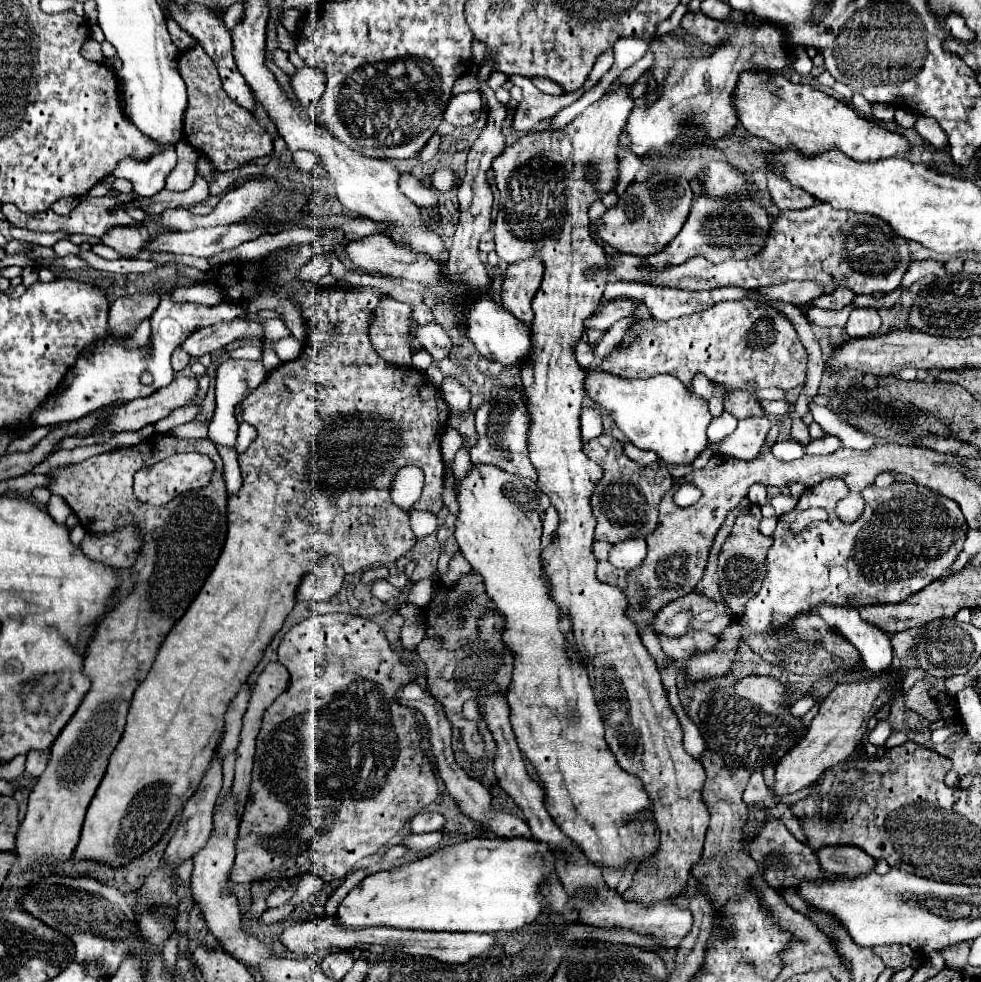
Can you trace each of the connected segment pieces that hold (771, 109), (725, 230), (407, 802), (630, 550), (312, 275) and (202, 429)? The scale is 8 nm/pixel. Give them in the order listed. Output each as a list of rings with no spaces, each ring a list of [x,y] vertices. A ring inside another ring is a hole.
[[[743,72],[739,76],[739,86],[735,86],[735,110],[739,114],[739,122],[749,134],[767,140],[779,150],[795,146],[797,150],[803,150],[803,154],[821,154],[835,146],[849,158],[875,162],[891,156],[907,156],[913,148],[903,134],[891,132],[875,120],[861,118],[849,104],[843,104],[809,84],[793,84],[781,74],[767,78],[767,74]]]
[[[697,196],[691,204],[689,218],[683,230],[677,234],[675,242],[671,242],[667,250],[647,256],[647,262],[651,262],[651,266],[671,266],[671,264],[681,264],[693,256],[703,256],[715,264],[723,262],[725,258],[745,260],[763,248],[769,226],[771,226],[769,214],[747,196],[721,198],[721,200]]]
[[[335,613],[326,615],[310,616],[307,620],[299,622],[297,626],[293,626],[279,650],[279,662],[287,666],[289,674],[291,674],[291,682],[289,688],[265,710],[263,716],[263,728],[257,736],[257,752],[255,752],[255,760],[253,760],[253,772],[251,772],[251,792],[245,804],[245,812],[239,824],[239,834],[237,834],[237,842],[235,842],[235,850],[237,850],[237,858],[235,858],[235,866],[233,866],[233,882],[257,882],[257,880],[267,880],[267,878],[277,878],[277,880],[289,880],[295,878],[299,874],[317,874],[321,876],[325,882],[331,880],[339,880],[343,876],[347,876],[347,872],[363,858],[379,852],[383,846],[387,846],[407,824],[407,820],[411,820],[415,814],[419,814],[423,810],[423,806],[431,804],[437,798],[437,780],[431,768],[429,758],[423,754],[421,750],[421,734],[419,734],[419,724],[415,718],[415,712],[411,708],[399,706],[395,702],[395,690],[403,684],[407,684],[409,680],[415,678],[415,670],[411,666],[411,662],[401,660],[393,648],[389,646],[385,632],[379,624],[375,624],[373,620],[361,618],[361,616],[349,616],[345,613]]]
[[[627,538],[627,540],[617,542],[617,544],[611,546],[609,562],[615,568],[631,570],[631,568],[637,568],[643,562],[645,554],[647,554],[645,538]]]
[[[319,254],[319,256],[315,256],[307,266],[303,266],[303,268],[297,272],[297,280],[299,280],[299,282],[315,282],[315,280],[323,278],[327,272],[329,272],[327,254]]]
[[[189,422],[185,426],[177,426],[175,430],[169,430],[175,438],[207,438],[207,422]]]

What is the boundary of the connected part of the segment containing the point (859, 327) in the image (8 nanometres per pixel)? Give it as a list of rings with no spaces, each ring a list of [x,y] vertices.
[[[859,308],[853,310],[847,324],[845,324],[845,332],[851,338],[863,338],[863,336],[875,336],[879,332],[881,326],[881,318],[877,314],[877,310],[873,308]]]

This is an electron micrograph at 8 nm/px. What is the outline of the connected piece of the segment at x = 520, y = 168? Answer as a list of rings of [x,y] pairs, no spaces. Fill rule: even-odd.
[[[621,88],[613,94],[601,96],[595,104],[575,118],[569,126],[549,132],[539,130],[521,140],[513,146],[507,146],[499,158],[493,162],[495,182],[503,182],[503,188],[517,188],[517,206],[503,204],[499,216],[495,220],[495,246],[501,248],[501,258],[505,262],[525,260],[537,256],[545,264],[543,284],[533,298],[533,324],[531,336],[535,338],[535,358],[527,362],[521,370],[525,394],[529,400],[531,412],[531,430],[529,430],[529,458],[533,466],[539,470],[537,486],[551,498],[551,506],[559,514],[559,528],[557,528],[557,542],[543,550],[543,572],[551,578],[553,584],[553,600],[561,610],[567,612],[571,622],[571,632],[575,638],[575,648],[581,654],[581,664],[591,678],[591,686],[601,708],[601,716],[605,720],[605,740],[615,754],[619,766],[635,774],[643,780],[645,790],[651,794],[653,814],[659,828],[659,854],[655,854],[655,862],[647,866],[647,870],[637,870],[633,876],[633,884],[623,894],[629,902],[641,904],[655,904],[667,902],[675,898],[687,886],[689,872],[693,864],[701,856],[703,838],[709,826],[709,812],[701,802],[701,788],[705,782],[703,766],[685,752],[681,742],[681,726],[667,704],[667,693],[661,684],[661,674],[657,672],[655,660],[649,656],[647,648],[643,646],[637,626],[625,618],[625,594],[617,586],[601,584],[595,576],[595,564],[591,544],[595,532],[595,518],[591,514],[589,498],[593,492],[593,484],[601,478],[603,470],[591,462],[581,450],[581,432],[579,432],[579,412],[583,408],[583,376],[585,370],[577,364],[573,354],[573,344],[583,334],[583,322],[599,308],[603,290],[607,284],[607,274],[599,274],[599,278],[587,278],[587,266],[603,266],[607,262],[607,254],[603,246],[593,238],[589,230],[589,216],[587,210],[591,202],[601,198],[611,186],[619,180],[619,160],[617,160],[617,142],[619,134],[631,114],[633,100],[627,94],[627,88]],[[587,162],[595,162],[599,166],[599,182],[587,182]]]

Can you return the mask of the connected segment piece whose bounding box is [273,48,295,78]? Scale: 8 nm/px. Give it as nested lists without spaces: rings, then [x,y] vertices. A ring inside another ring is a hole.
[[[277,48],[275,52],[273,52],[273,62],[291,78],[291,74],[295,74],[295,66],[289,62],[289,58],[287,58],[287,52],[285,50],[281,50],[281,48]]]

